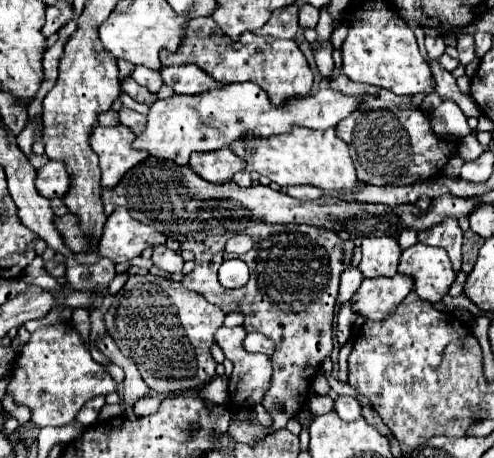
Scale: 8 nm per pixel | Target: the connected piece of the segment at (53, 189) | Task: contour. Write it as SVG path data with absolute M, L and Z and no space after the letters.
M48 161L44 167L38 169L38 177L36 177L36 189L42 197L46 199L54 199L54 197L64 197L64 193L70 187L68 181L68 173L64 163L58 161Z

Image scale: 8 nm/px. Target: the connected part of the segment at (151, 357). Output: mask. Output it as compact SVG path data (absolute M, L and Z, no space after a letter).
M148 273L130 275L104 313L104 323L122 353L136 363L146 385L162 397L174 397L212 381L216 361L210 347L224 317L226 313L210 305L200 293Z

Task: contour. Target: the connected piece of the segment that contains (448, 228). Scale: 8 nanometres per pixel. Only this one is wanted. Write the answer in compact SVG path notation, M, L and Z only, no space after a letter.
M444 219L442 223L420 231L418 233L418 241L424 245L436 245L448 251L450 261L454 271L460 271L462 265L462 229L458 227L456 219Z

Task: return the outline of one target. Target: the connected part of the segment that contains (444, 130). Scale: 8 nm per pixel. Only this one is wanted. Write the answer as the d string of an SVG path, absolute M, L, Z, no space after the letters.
M444 101L442 105L438 105L432 115L432 127L436 131L436 135L450 135L450 137L466 137L472 133L466 115L460 111L460 107L452 101Z

